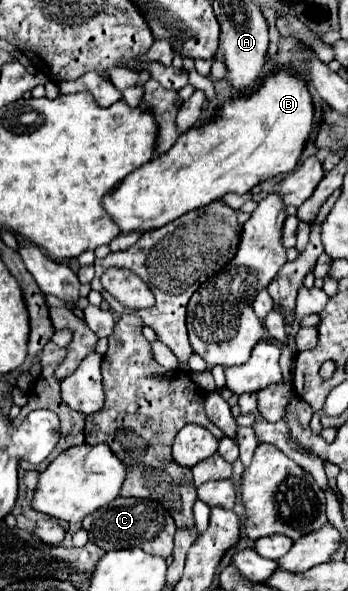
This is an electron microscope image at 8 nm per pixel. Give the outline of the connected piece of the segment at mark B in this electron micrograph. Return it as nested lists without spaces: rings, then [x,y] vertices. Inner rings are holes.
[[[279,70],[269,74],[263,84],[247,98],[225,102],[219,110],[217,118],[201,128],[193,126],[179,136],[179,140],[171,146],[169,152],[155,156],[135,172],[131,172],[119,186],[103,196],[103,208],[121,228],[121,234],[129,232],[149,232],[165,226],[167,222],[191,212],[195,208],[203,208],[213,200],[219,200],[227,192],[245,194],[255,184],[273,178],[277,174],[291,172],[301,156],[303,144],[309,138],[309,130],[313,124],[313,102],[307,92],[305,80],[301,76],[291,74],[289,70]]]

